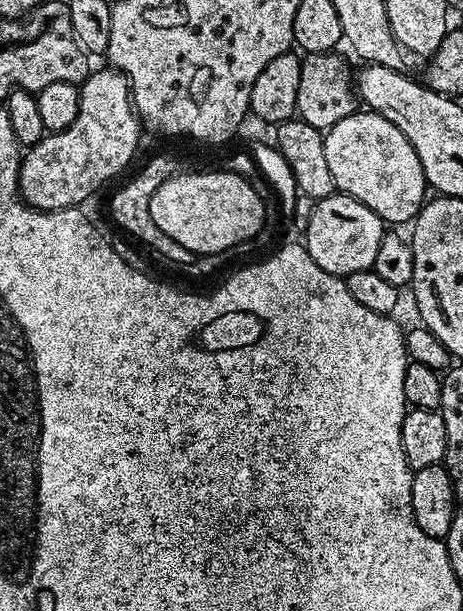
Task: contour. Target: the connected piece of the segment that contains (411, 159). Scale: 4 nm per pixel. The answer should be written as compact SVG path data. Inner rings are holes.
M359 109L354 115L345 117L337 121L337 125L330 127L324 134L323 144L325 145L325 161L329 164L329 173L333 173L335 186L342 194L351 195L369 209L373 209L373 213L377 213L387 225L391 223L410 224L419 214L419 208L423 206L425 196L429 191L427 178L423 176L421 161L413 145L405 137L405 133L401 133L401 129L393 125L393 121L385 121L385 117L381 117L376 111Z

